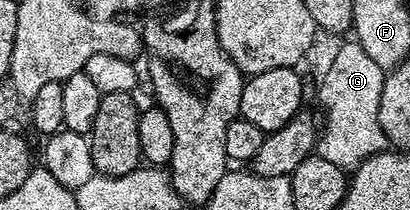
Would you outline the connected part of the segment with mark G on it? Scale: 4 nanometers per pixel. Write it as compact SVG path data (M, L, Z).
M351 39L342 42L333 64L319 80L319 101L325 113L316 141L316 156L334 163L345 171L357 169L365 159L384 152L389 145L381 131L380 103L384 89L385 70Z

